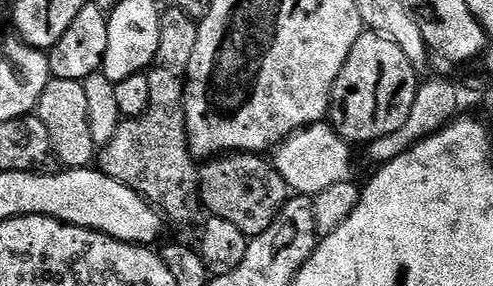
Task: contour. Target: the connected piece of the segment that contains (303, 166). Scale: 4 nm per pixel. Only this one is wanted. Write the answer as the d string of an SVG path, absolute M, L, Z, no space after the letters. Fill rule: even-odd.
M327 122L312 123L288 136L274 151L278 173L295 194L315 197L330 185L347 183L352 176L353 144L347 143ZM276 155L276 156L275 156Z

